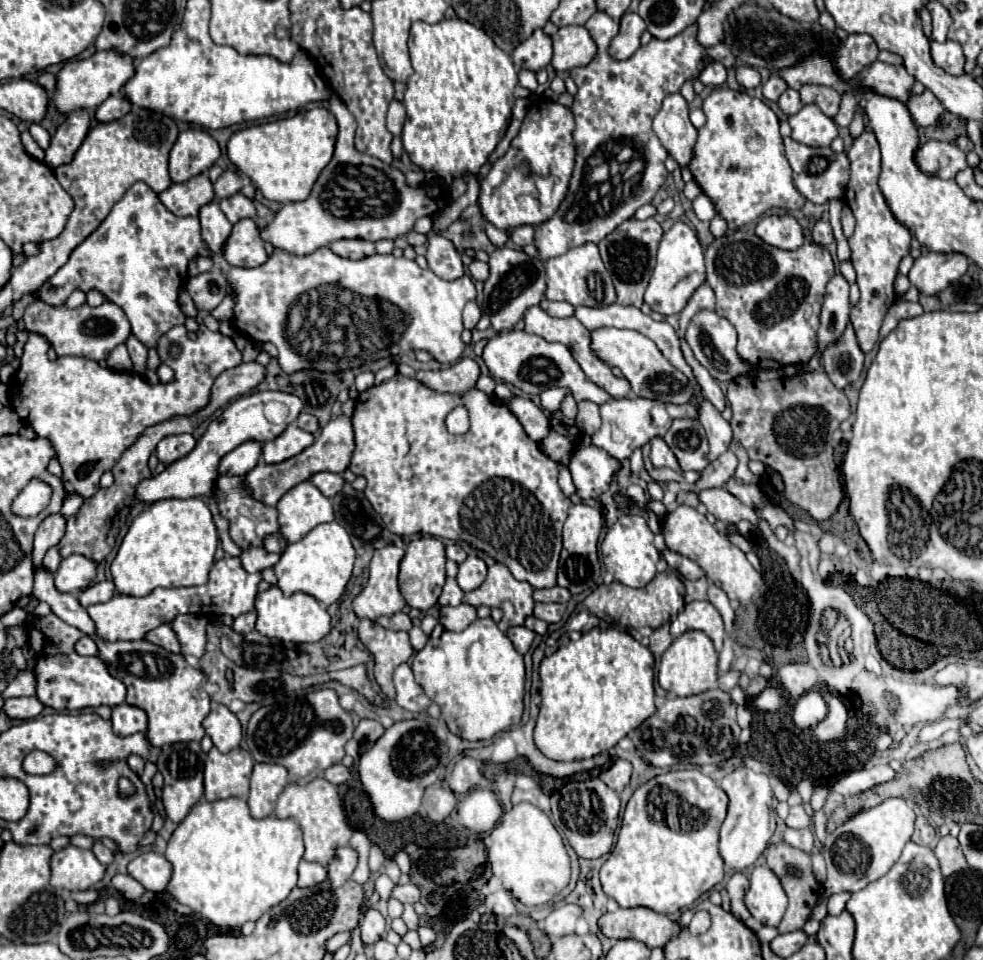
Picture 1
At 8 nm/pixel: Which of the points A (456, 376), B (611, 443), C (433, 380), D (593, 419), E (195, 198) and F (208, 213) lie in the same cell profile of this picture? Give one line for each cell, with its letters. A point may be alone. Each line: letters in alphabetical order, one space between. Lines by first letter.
A C
B
D
E
F

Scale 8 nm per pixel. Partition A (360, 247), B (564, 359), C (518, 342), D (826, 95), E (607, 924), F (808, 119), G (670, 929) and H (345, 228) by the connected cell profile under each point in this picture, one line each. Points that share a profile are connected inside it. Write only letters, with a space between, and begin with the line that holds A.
A
B C
D
E G
F
H

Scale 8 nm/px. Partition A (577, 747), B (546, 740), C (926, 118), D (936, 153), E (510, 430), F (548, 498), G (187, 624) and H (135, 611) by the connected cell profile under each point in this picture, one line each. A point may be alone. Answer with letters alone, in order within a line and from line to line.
A B
C
D
E F
G
H

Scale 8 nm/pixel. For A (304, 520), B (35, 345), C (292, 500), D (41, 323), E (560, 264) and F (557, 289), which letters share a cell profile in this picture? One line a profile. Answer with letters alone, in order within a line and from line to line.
A C
B
D
E F

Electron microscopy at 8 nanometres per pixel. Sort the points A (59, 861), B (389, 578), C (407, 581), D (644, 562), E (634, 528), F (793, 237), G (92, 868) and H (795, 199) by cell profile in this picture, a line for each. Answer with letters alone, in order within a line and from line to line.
A G
B
C
D E
F
H

